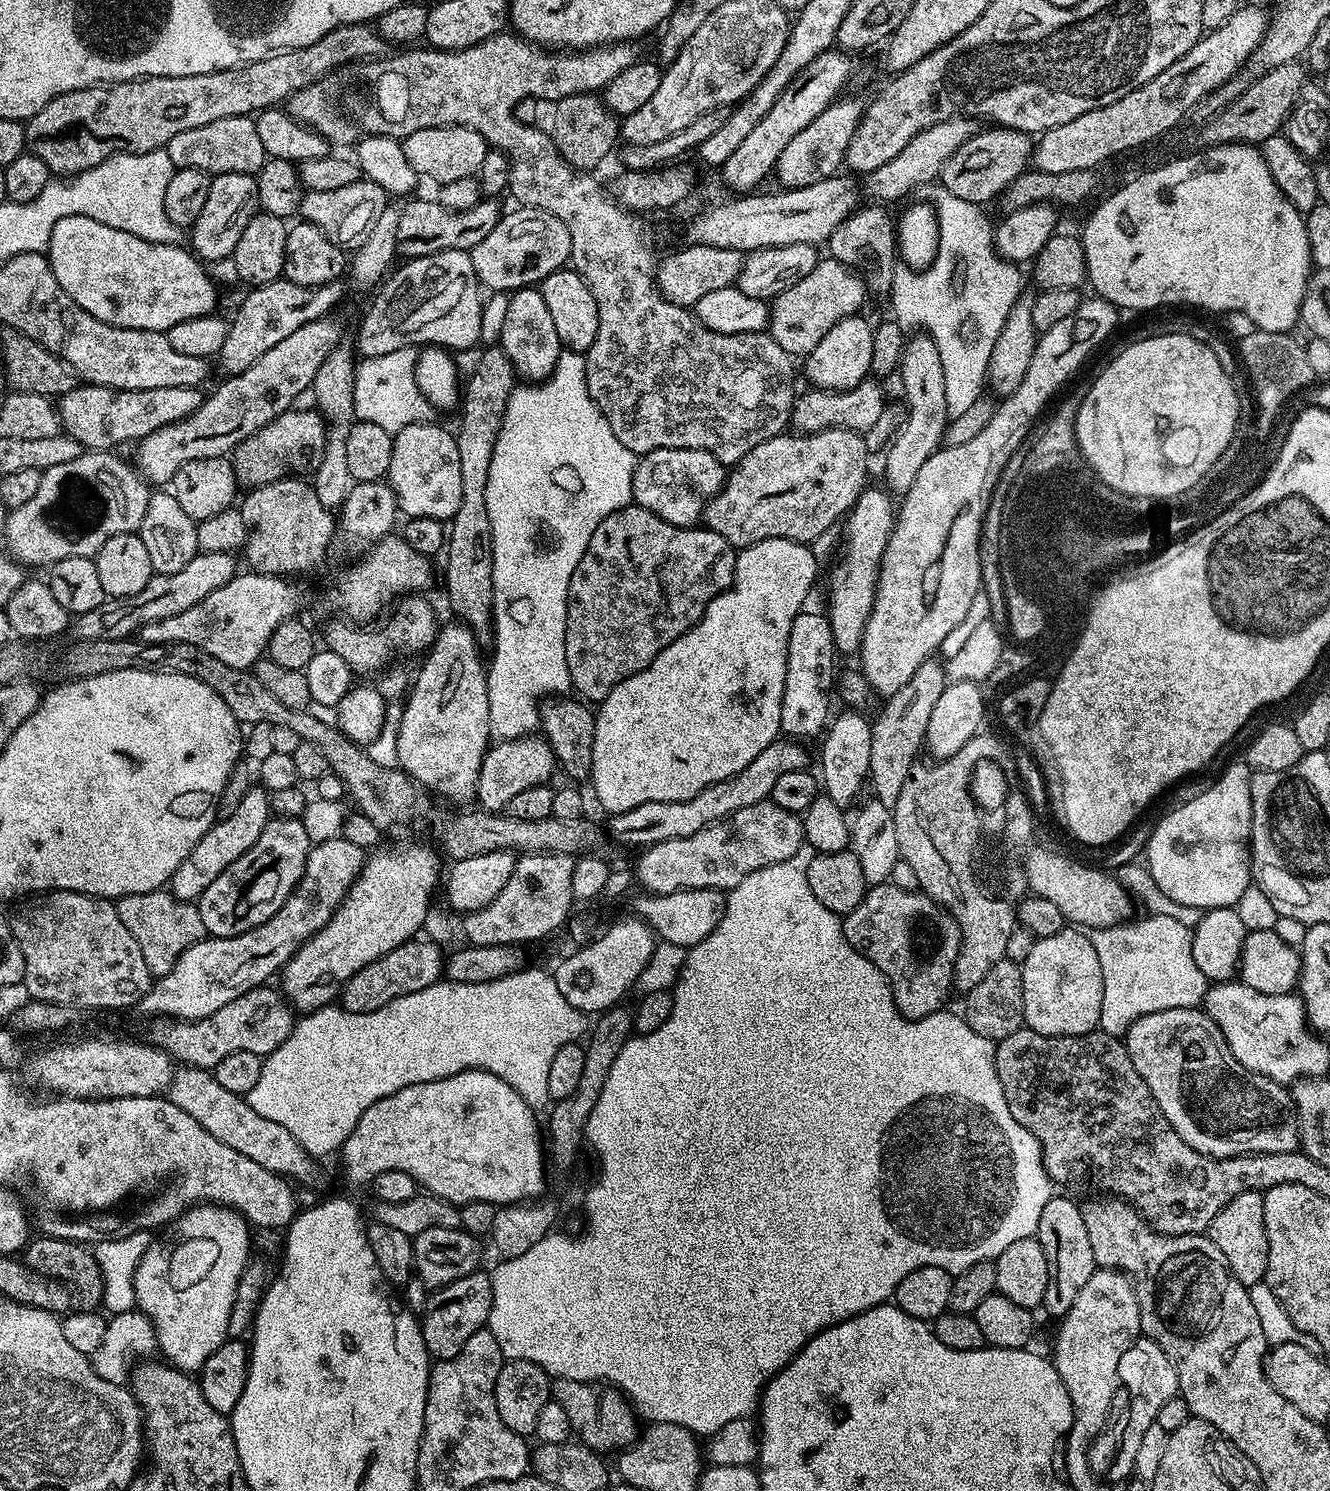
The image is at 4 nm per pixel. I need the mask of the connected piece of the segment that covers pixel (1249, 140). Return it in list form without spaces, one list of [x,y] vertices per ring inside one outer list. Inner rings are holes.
[[[1293,62],[1274,66],[1262,74],[1236,100],[1220,109],[1200,128],[1201,145],[1250,144],[1259,146],[1266,138],[1277,135],[1285,127],[1288,115],[1292,113],[1294,102],[1306,83],[1306,68],[1303,63]]]

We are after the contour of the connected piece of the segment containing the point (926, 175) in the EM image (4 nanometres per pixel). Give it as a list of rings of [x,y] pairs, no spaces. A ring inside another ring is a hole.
[[[955,116],[946,122],[938,122],[922,130],[922,134],[910,138],[906,150],[902,150],[898,158],[890,158],[886,166],[878,166],[878,170],[869,172],[863,177],[865,190],[872,195],[873,201],[888,202],[884,200],[898,200],[914,188],[928,184],[931,180],[935,181],[942,166],[946,166],[946,162],[954,154],[954,150],[958,150],[958,146],[965,144],[977,131],[977,121],[971,116]]]

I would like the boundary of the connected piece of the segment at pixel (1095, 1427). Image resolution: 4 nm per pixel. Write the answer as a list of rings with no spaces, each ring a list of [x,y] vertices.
[[[1097,1267],[1059,1324],[1054,1363],[1072,1403],[1072,1426],[1066,1437],[1066,1453],[1074,1463],[1080,1464],[1088,1447],[1108,1424],[1112,1399],[1120,1384],[1118,1366],[1122,1354],[1126,1354],[1141,1335],[1138,1298],[1131,1279],[1117,1269]]]

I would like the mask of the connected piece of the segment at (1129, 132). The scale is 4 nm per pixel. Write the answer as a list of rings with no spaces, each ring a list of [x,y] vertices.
[[[1245,3],[1223,26],[1201,35],[1190,51],[1182,54],[1178,62],[1166,66],[1162,74],[1154,74],[1150,82],[1130,90],[1130,94],[1118,98],[1118,102],[1110,102],[1110,106],[1086,110],[1074,122],[1062,122],[1062,126],[1039,133],[1031,159],[1035,171],[1066,174],[1066,170],[1099,169],[1107,160],[1166,135],[1247,65],[1266,34],[1269,19],[1267,11]]]

